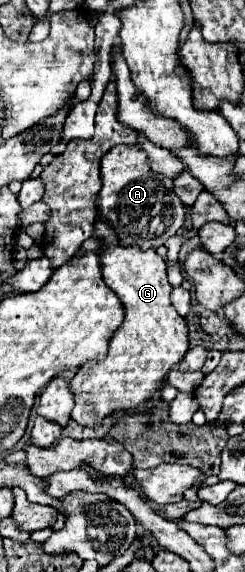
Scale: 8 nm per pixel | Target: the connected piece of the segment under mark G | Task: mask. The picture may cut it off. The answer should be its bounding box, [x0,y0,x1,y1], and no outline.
[70,216,188,426]

